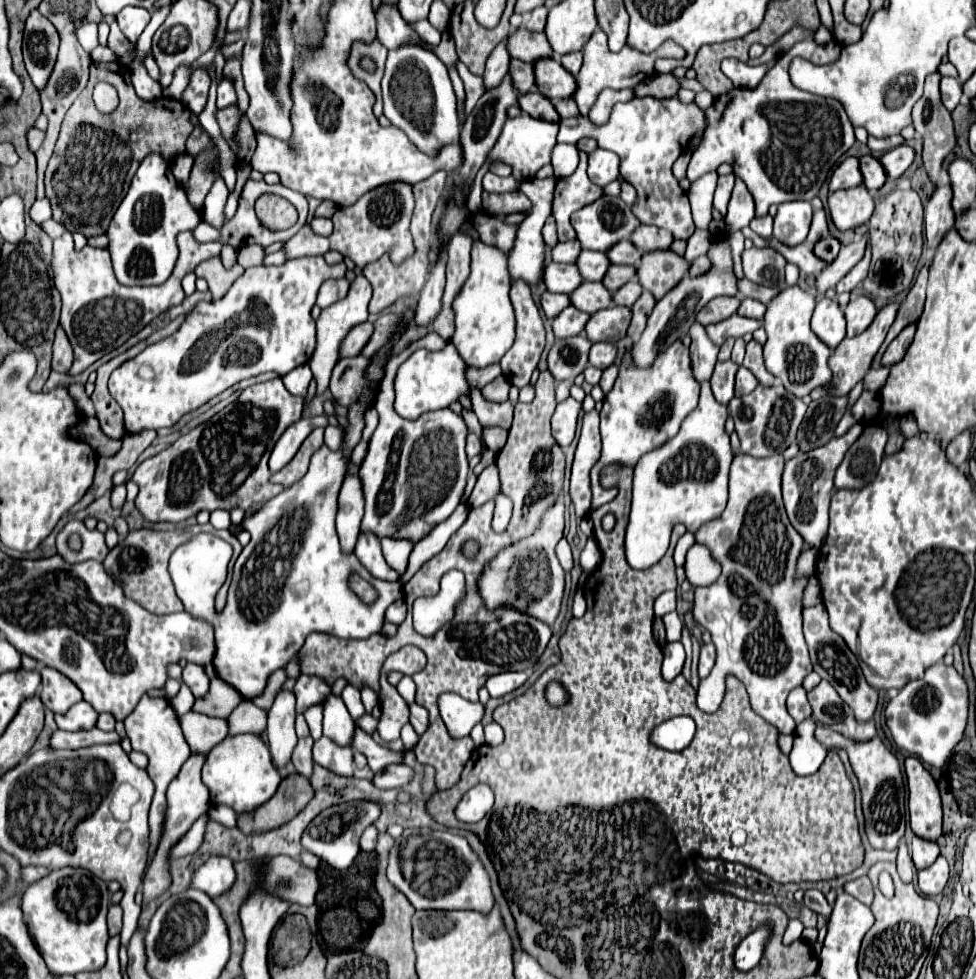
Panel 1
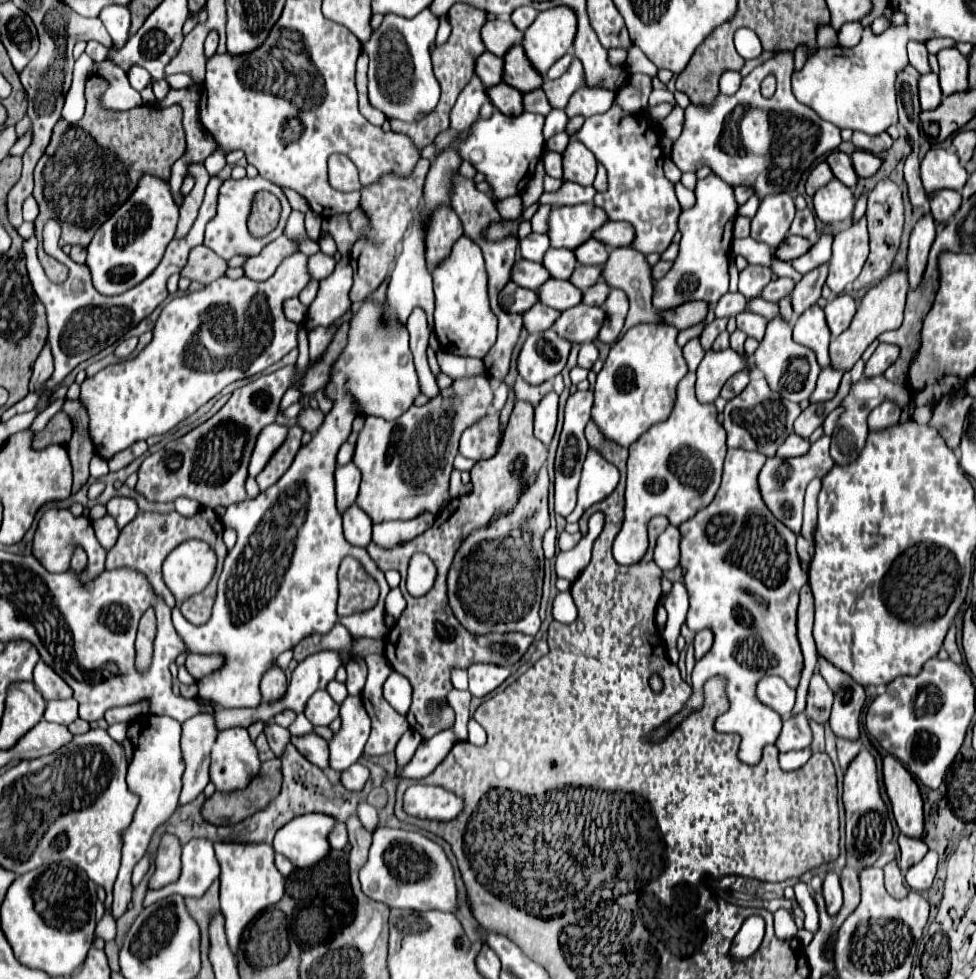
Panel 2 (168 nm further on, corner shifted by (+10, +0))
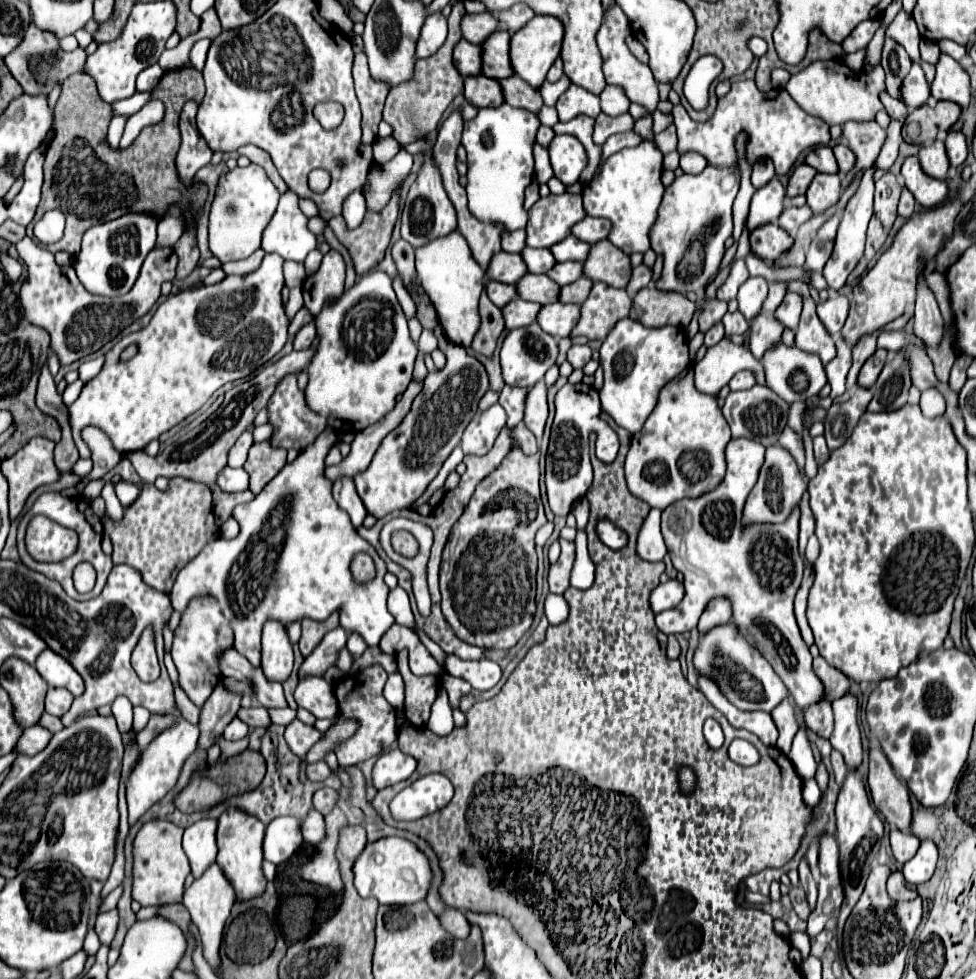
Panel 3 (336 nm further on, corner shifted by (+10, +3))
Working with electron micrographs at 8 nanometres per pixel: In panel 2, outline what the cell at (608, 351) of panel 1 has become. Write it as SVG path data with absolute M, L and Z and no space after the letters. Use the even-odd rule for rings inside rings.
M583 343L579 351L579 367L591 369L597 359L599 359L599 349L595 347L595 343Z

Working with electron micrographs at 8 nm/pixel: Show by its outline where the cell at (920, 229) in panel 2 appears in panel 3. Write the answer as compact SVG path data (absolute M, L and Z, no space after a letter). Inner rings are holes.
M925 276L919 278L915 316L913 316L913 334L925 342L925 346L937 348L943 338L943 318L937 308L935 296L927 290Z

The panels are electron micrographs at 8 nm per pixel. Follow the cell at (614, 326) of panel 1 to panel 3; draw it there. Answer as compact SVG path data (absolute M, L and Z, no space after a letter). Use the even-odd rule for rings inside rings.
M561 302L541 306L537 314L537 324L555 338L567 338L577 320L579 320L579 306Z

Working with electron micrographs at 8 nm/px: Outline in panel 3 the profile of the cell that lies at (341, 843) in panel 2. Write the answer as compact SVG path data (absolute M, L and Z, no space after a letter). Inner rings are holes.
M309 810L307 816L301 820L301 836L309 844L317 844L323 840L325 828L323 828L323 816L317 810Z

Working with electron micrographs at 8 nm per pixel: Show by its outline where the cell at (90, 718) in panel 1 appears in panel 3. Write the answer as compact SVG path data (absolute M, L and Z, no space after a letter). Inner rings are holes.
M49 688L47 698L45 698L45 712L53 716L61 716L71 708L73 694L67 692L65 688Z

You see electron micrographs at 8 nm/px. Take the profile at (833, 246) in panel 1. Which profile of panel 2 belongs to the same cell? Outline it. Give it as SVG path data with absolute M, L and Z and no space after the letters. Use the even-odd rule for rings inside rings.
M789 235L787 241L783 241L783 249L779 249L779 253L775 253L779 259L783 261L791 261L795 257L801 257L805 255L809 249L813 247L813 243L805 237L795 237L795 235Z

